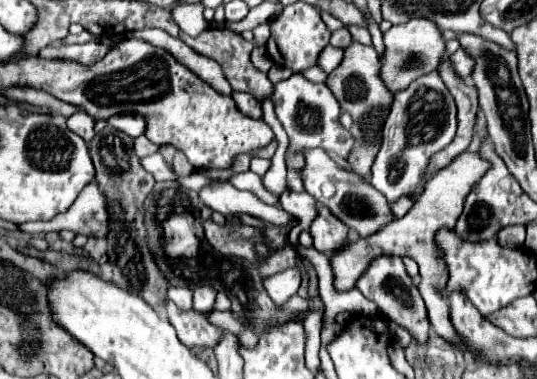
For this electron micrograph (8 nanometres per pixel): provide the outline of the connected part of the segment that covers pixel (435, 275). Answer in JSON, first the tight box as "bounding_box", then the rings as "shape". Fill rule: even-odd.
{"bounding_box":[332,151,490,351],"shape":[[[464,151],[462,155],[458,155],[448,167],[440,169],[424,187],[424,193],[418,195],[418,199],[414,201],[414,207],[400,219],[394,219],[390,225],[386,225],[384,229],[380,229],[378,233],[362,239],[362,237],[356,237],[352,239],[344,249],[340,249],[338,253],[332,255],[332,269],[334,269],[334,285],[336,289],[340,291],[346,291],[346,289],[352,289],[354,283],[358,281],[358,277],[370,267],[370,261],[374,257],[382,257],[382,255],[390,255],[390,257],[410,257],[418,263],[419,274],[421,277],[421,282],[418,286],[422,299],[426,303],[426,309],[428,309],[428,319],[430,319],[430,325],[432,329],[442,337],[442,339],[448,339],[448,341],[454,341],[454,345],[458,345],[458,349],[466,351],[466,345],[462,345],[462,337],[458,337],[454,333],[454,325],[450,325],[450,305],[448,301],[442,301],[442,297],[438,297],[438,293],[434,293],[434,285],[438,285],[438,281],[442,281],[442,261],[438,261],[438,253],[434,253],[434,233],[438,233],[438,229],[442,229],[442,225],[450,225],[450,229],[455,229],[458,234],[458,229],[454,225],[458,225],[458,220],[460,219],[460,213],[462,215],[462,205],[468,203],[468,199],[480,199],[480,191],[471,191],[474,189],[474,185],[478,183],[478,177],[482,177],[482,173],[486,173],[486,169],[490,169],[490,165],[486,165],[486,161],[482,161],[482,157],[478,157],[478,151],[476,153],[470,153],[470,151]]]}

